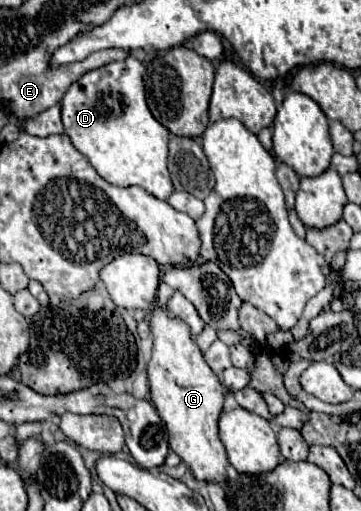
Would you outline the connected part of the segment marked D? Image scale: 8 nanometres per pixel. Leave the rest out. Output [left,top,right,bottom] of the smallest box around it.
[61,55,173,199]

